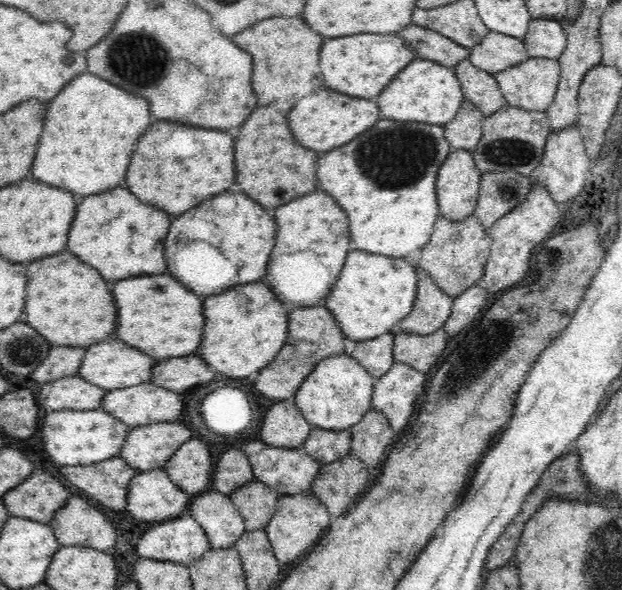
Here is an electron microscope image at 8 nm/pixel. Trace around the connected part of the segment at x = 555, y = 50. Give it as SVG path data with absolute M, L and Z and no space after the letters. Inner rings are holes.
M540 18L530 21L522 40L531 58L558 60L567 47L564 27L555 19Z

